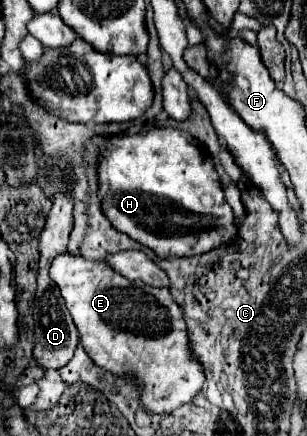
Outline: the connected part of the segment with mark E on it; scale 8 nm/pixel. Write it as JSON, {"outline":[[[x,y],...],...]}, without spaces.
{"outline":[[[125,250],[111,254],[105,264],[61,254],[53,260],[49,276],[61,290],[85,352],[97,366],[129,378],[139,388],[145,410],[171,414],[175,408],[193,402],[203,388],[203,366],[191,352],[183,310],[169,292],[171,280],[151,258],[139,250]]]}

